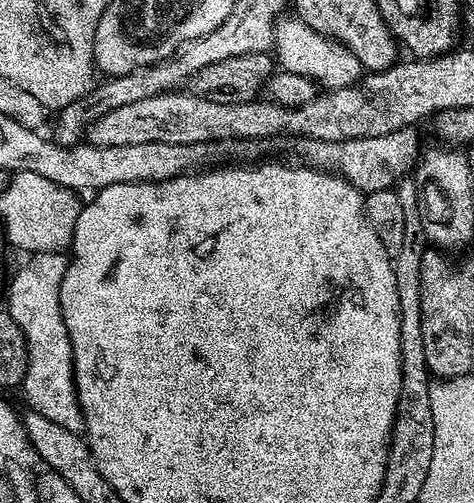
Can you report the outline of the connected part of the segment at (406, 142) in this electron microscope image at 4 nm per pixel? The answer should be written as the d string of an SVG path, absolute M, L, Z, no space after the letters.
M416 126L401 127L385 135L348 139L347 141L319 141L308 137L292 140L293 151L304 166L315 171L328 171L349 182L350 188L361 193L387 191L396 188L416 168L419 162Z

